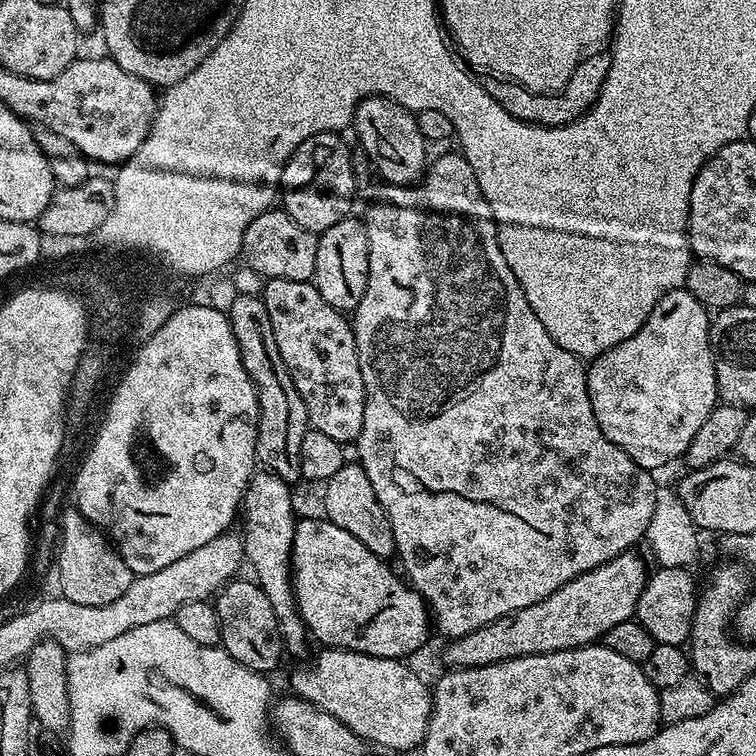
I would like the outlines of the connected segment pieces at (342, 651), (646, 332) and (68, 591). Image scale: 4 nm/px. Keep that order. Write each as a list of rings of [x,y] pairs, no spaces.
[[[324,648],[316,657],[311,657],[312,664],[304,664],[292,676],[291,691],[302,700],[308,700],[314,706],[334,714],[338,722],[350,726],[354,734],[380,748],[393,748],[396,752],[408,752],[411,748],[419,749],[428,732],[428,723],[434,715],[432,692],[424,685],[424,680],[412,668],[407,668],[404,660],[378,658],[345,648]]]
[[[675,288],[661,298],[658,306],[654,306],[654,310],[650,310],[650,318],[646,318],[646,322],[642,326],[642,330],[638,330],[638,334],[626,338],[626,342],[618,342],[618,346],[606,350],[587,365],[590,406],[594,406],[594,418],[598,418],[598,426],[602,430],[602,434],[606,438],[610,438],[610,442],[618,445],[634,463],[640,464],[646,469],[651,469],[652,464],[668,464],[671,460],[679,461],[683,457],[684,451],[690,446],[694,434],[698,434],[702,422],[706,422],[706,418],[710,418],[710,414],[716,409],[718,397],[716,395],[714,358],[712,357],[710,334],[708,333],[709,327],[709,309],[705,308],[702,302],[698,302],[698,298],[694,298],[694,294],[690,294],[687,288]]]
[[[74,506],[65,507],[59,518],[58,571],[62,578],[63,599],[78,602],[78,606],[106,606],[106,602],[122,598],[122,594],[126,594],[134,579],[132,571],[128,569],[108,537],[95,524],[85,520]]]

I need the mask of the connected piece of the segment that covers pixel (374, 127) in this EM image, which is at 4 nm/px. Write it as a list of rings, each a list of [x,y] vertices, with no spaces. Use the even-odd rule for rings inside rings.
[[[368,96],[356,107],[352,115],[352,124],[356,128],[359,147],[366,150],[374,172],[381,181],[390,184],[415,184],[423,177],[429,163],[429,141],[424,139],[422,130],[418,130],[415,115],[385,96]]]

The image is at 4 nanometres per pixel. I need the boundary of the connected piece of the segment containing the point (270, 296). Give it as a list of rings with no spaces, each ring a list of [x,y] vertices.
[[[265,279],[262,299],[266,314],[270,314],[270,326],[274,326],[278,354],[282,354],[290,378],[298,394],[302,394],[302,402],[306,402],[309,425],[341,446],[348,446],[351,440],[359,441],[366,398],[349,317],[341,309],[330,306],[318,294],[315,283],[306,280]]]

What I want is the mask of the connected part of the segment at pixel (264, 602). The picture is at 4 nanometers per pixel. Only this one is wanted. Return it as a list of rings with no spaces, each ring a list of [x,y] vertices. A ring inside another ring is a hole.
[[[233,578],[220,589],[214,600],[220,627],[220,644],[242,666],[261,674],[272,674],[280,664],[286,649],[280,639],[280,623],[270,606],[270,598],[260,589],[255,579]]]

